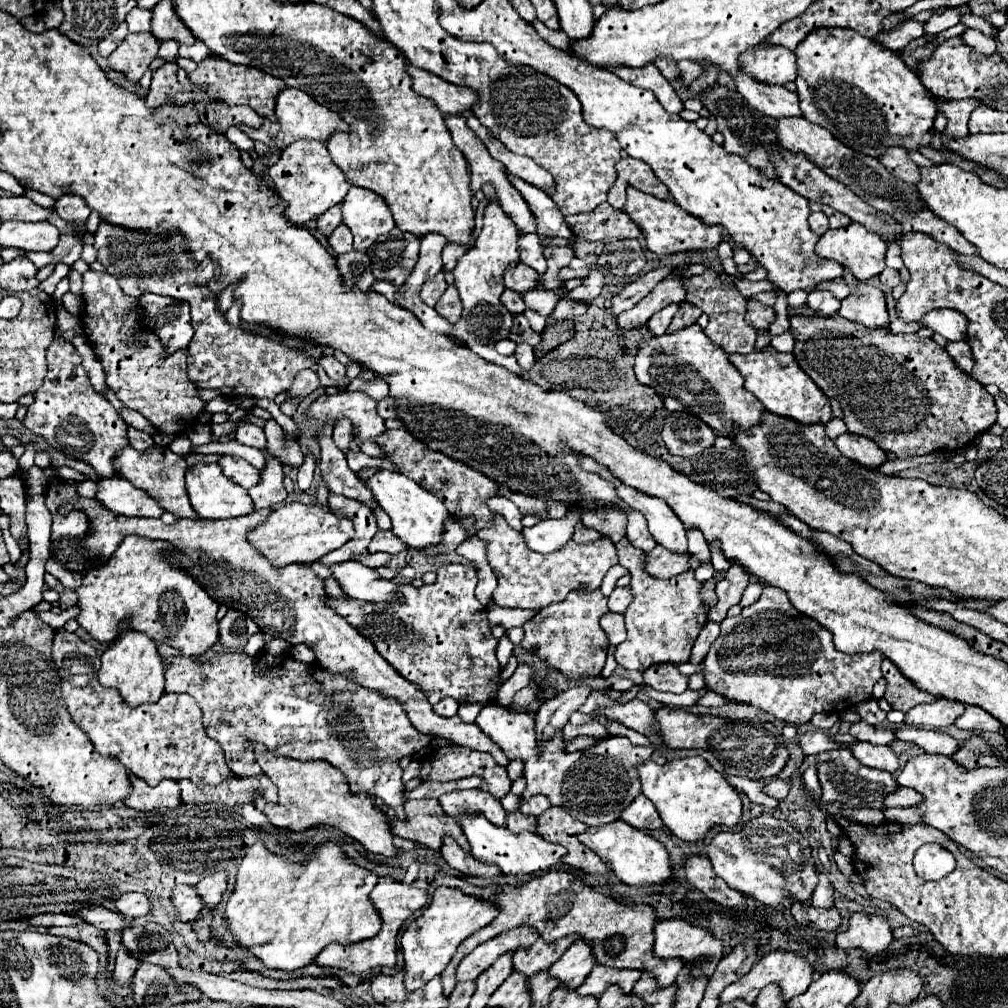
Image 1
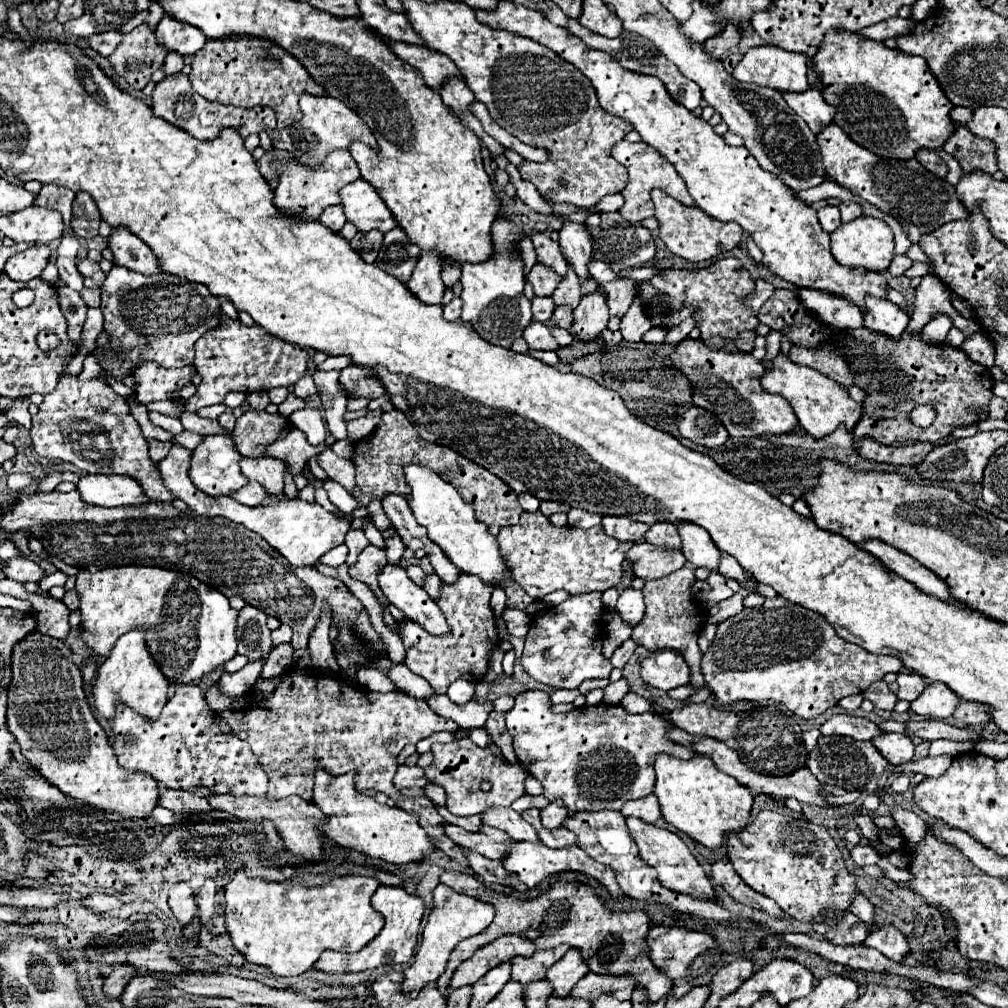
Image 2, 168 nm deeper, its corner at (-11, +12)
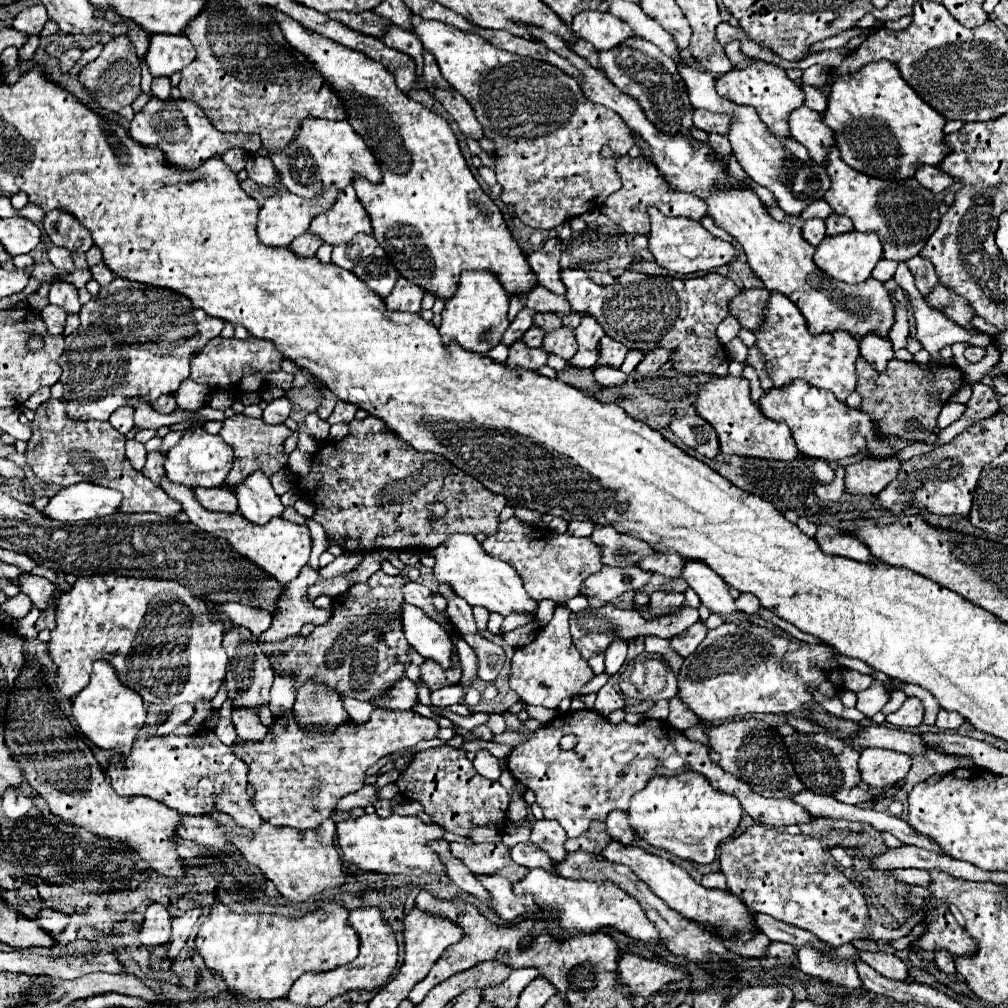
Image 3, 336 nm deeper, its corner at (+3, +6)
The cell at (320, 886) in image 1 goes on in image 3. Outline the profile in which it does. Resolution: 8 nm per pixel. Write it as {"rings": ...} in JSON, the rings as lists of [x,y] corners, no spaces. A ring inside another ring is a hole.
{"rings":[[[215,900],[207,920],[199,928],[195,946],[203,956],[207,968],[219,972],[229,990],[239,992],[239,996],[247,1000],[273,1000],[287,996],[289,988],[303,972],[333,970],[357,958],[359,936],[355,928],[347,922],[347,916],[349,916],[349,908],[345,908],[343,902],[327,902],[319,910],[309,912],[305,916],[287,918],[277,914],[237,914],[221,900]]]}

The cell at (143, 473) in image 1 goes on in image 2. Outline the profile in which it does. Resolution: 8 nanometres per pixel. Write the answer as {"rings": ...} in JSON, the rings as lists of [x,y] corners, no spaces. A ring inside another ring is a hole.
{"rings":[[[173,446],[171,454],[161,460],[159,472],[163,476],[165,486],[179,498],[183,500],[195,514],[203,514],[203,516],[223,516],[231,522],[243,524],[247,530],[257,532],[261,538],[267,540],[269,546],[273,546],[277,552],[281,552],[291,566],[315,566],[319,562],[319,558],[329,552],[331,548],[343,544],[347,530],[351,528],[351,524],[343,518],[333,516],[331,512],[327,512],[325,508],[321,508],[319,504],[309,504],[305,500],[275,500],[275,502],[267,502],[261,504],[257,508],[249,508],[243,506],[239,502],[235,502],[231,496],[209,496],[203,494],[189,478],[189,464],[191,464],[191,450],[183,448],[183,446]]]}

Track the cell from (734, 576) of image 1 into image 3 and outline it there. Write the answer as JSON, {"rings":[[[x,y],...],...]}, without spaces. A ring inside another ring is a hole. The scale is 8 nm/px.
{"rings":[[[697,620],[691,628],[687,628],[683,634],[671,638],[671,646],[673,650],[677,650],[683,658],[687,658],[691,652],[695,652],[695,648],[701,644],[701,640],[705,638],[705,634],[709,632],[709,628],[705,626],[703,620]]]}

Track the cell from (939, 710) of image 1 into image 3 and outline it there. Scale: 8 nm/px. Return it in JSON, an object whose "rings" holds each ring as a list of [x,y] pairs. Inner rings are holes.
{"rings":[[[907,698],[897,712],[887,714],[887,722],[893,726],[921,726],[923,720],[925,720],[925,708],[919,698]]]}

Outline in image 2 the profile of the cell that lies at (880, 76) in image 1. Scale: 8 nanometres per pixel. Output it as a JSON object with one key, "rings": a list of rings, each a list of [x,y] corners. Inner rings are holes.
{"rings":[[[831,30],[813,58],[823,82],[823,98],[837,108],[835,124],[859,146],[881,158],[909,160],[923,148],[939,150],[955,132],[949,116],[951,102],[927,70],[921,56],[891,50],[881,42]]]}

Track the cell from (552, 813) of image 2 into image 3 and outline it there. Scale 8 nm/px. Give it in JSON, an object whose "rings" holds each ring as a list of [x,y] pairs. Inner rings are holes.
{"rings":[[[537,820],[531,832],[531,842],[537,844],[541,850],[545,850],[553,860],[563,860],[567,850],[563,848],[563,842],[567,840],[565,830],[555,820]]]}

